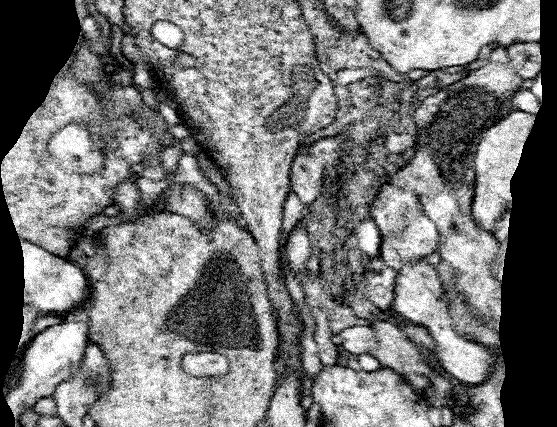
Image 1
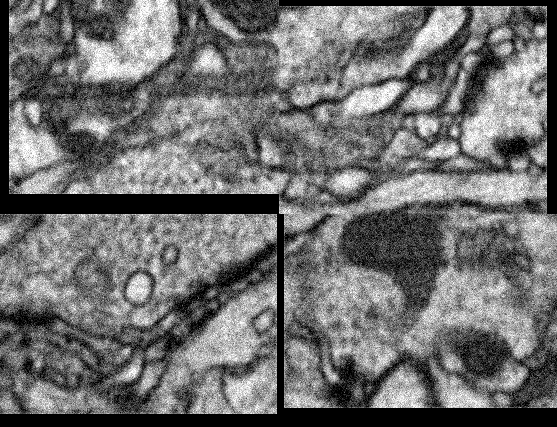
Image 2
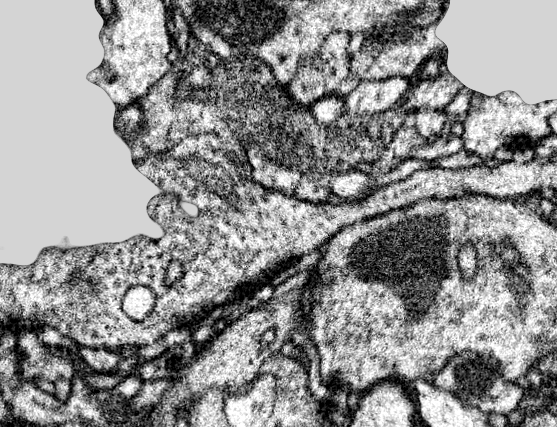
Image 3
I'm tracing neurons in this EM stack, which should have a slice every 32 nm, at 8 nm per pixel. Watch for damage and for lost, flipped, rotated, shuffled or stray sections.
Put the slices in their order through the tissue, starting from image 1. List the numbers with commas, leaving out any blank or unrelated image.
1, 3, 2

